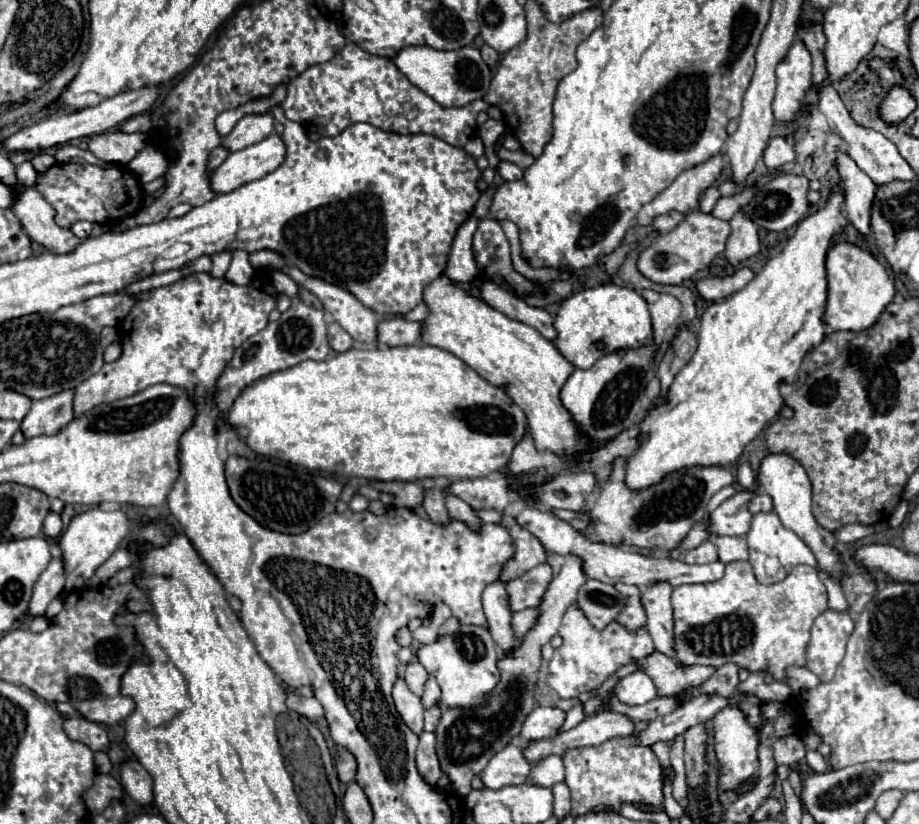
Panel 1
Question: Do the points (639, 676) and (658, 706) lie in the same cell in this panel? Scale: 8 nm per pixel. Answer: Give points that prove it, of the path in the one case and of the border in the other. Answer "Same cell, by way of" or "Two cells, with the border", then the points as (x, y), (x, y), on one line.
Two cells, with the border (611, 693), (615, 694), (619, 701), (634, 706), (644, 705), (658, 696)

